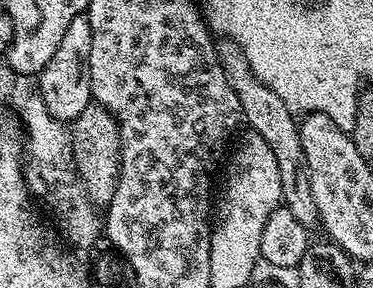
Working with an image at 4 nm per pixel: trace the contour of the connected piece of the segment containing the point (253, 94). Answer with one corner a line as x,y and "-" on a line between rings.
221,39
216,42
217,58
223,67
223,75
227,75
227,83
231,83
231,91
237,93
241,104
241,116
244,124
250,130
263,135
267,147
275,154
275,163
279,163
279,183
281,184
281,200
284,208
299,219
306,227
313,227
318,224
317,207
315,205
315,194
311,191
311,179
305,166
303,155
303,143
299,139
299,121
292,111
251,71
251,63
247,63
247,55
234,41

